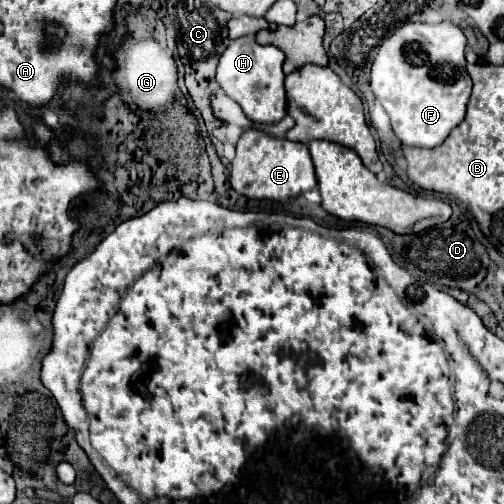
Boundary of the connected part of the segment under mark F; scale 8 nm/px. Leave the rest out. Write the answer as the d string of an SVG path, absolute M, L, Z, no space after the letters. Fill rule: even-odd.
M450 21L438 25L406 23L384 39L372 61L370 87L390 115L392 129L402 145L434 149L464 121L472 93L464 53L466 37Z

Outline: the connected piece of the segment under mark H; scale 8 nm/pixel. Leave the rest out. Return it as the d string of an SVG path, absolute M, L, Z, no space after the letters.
M244 35L232 39L222 53L216 69L216 83L230 99L242 107L248 119L268 125L270 121L280 121L288 113L282 63L284 53L280 53L280 49L274 45L260 45L252 35Z

